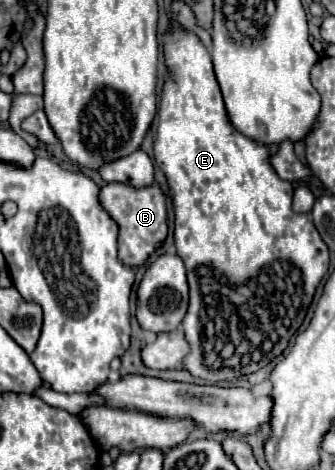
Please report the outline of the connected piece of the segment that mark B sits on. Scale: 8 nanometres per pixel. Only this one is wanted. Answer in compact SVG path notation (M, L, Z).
M114 182L106 184L100 190L100 204L104 210L116 220L120 228L118 236L118 258L122 264L136 268L140 266L156 248L162 246L162 242L168 236L168 212L166 212L166 194L158 184L134 188L130 184Z

